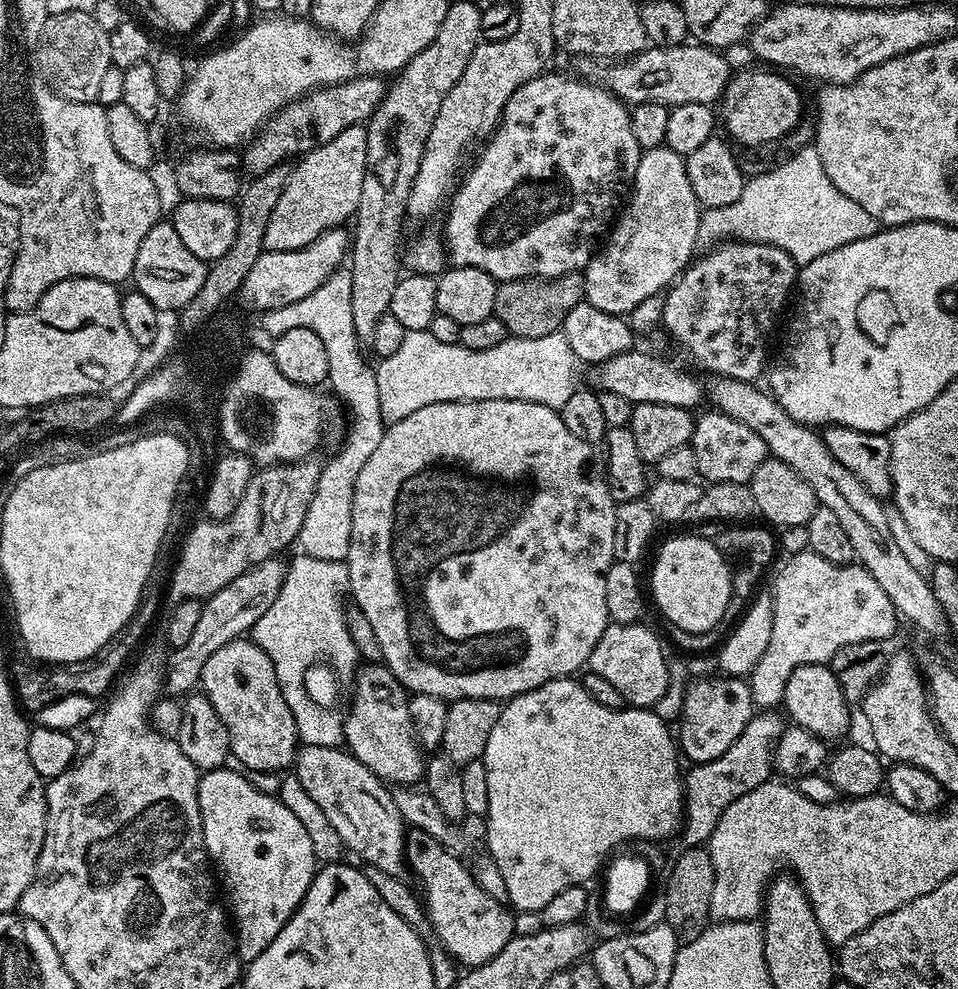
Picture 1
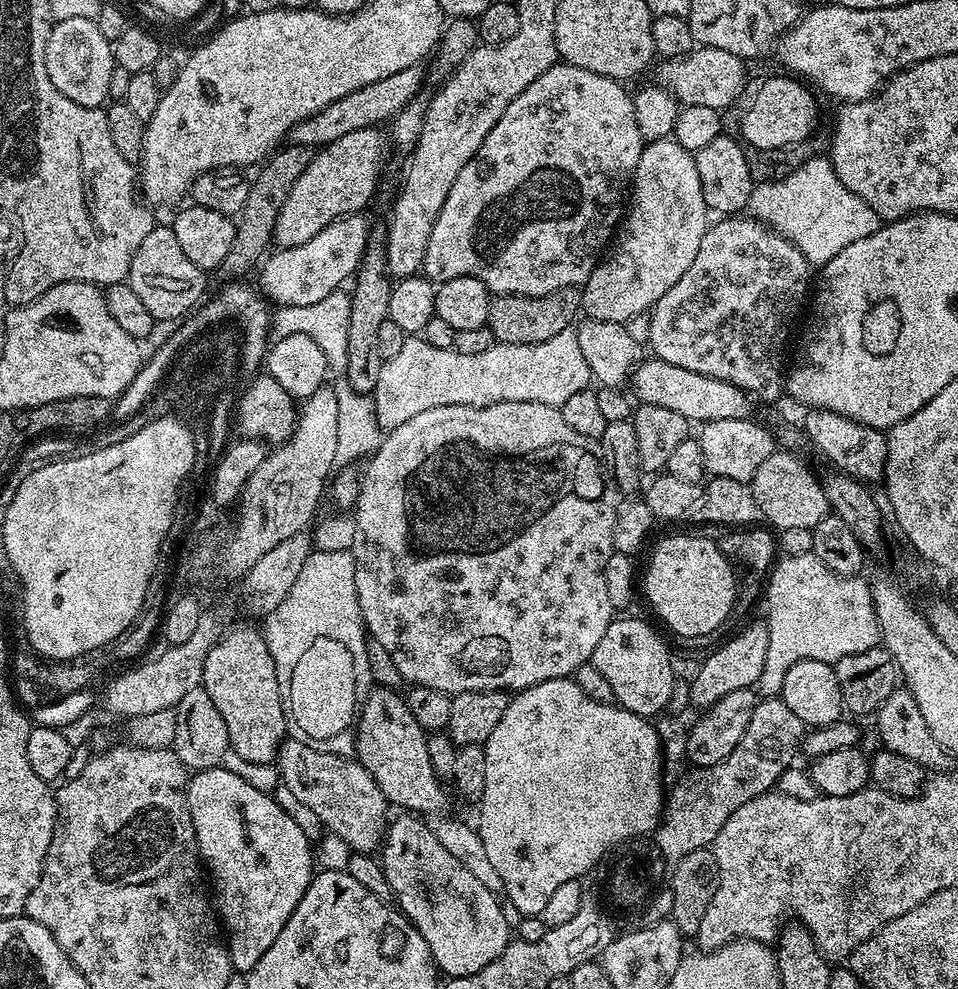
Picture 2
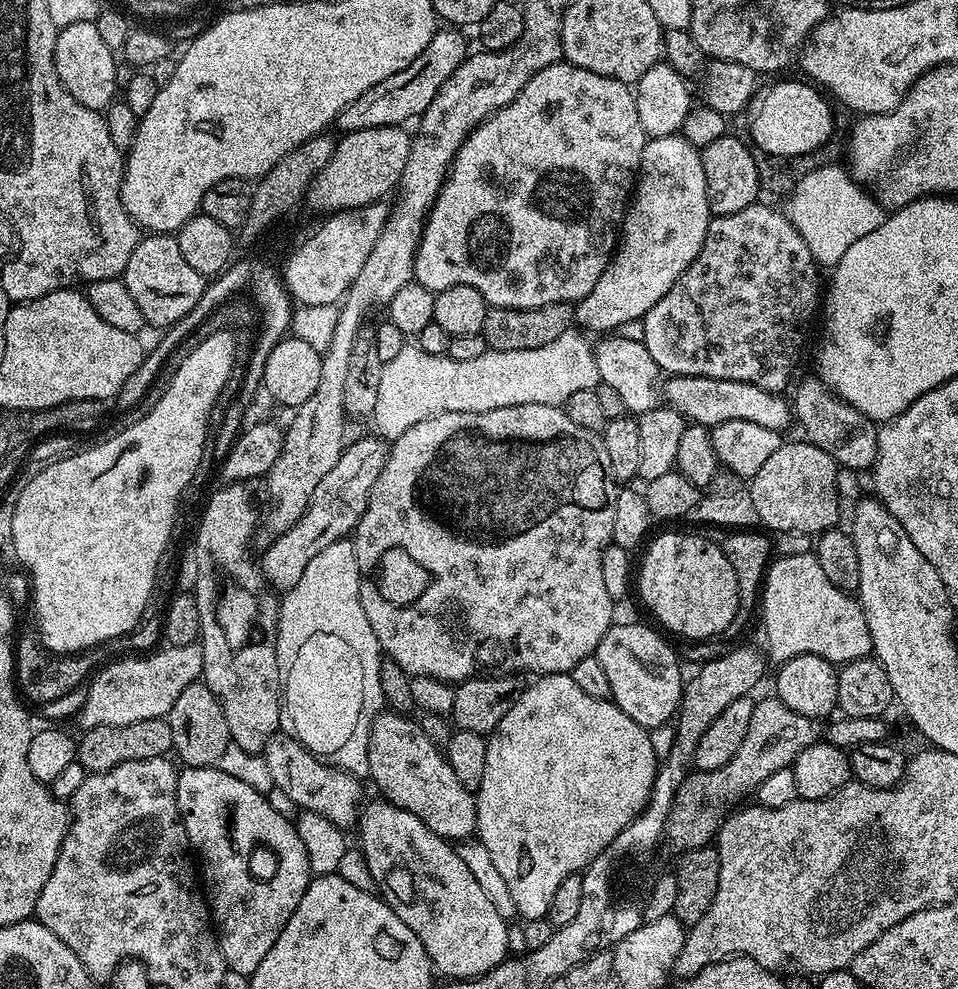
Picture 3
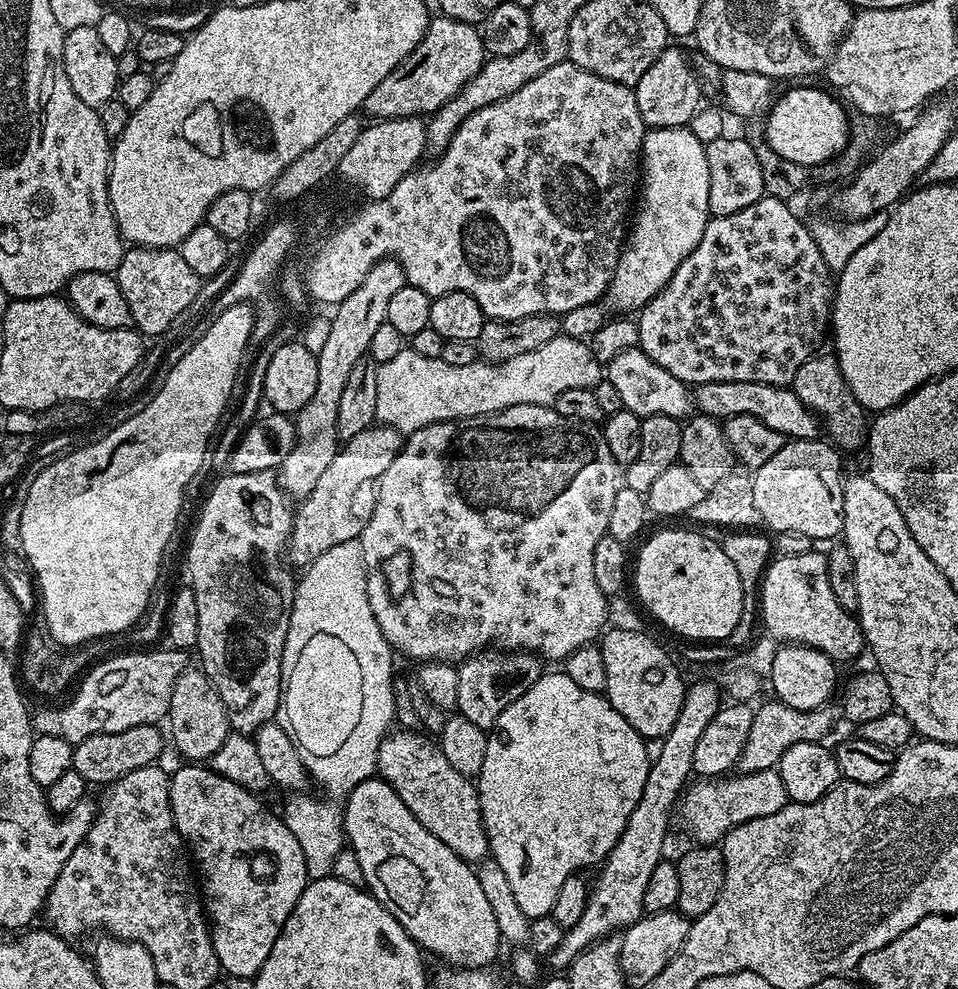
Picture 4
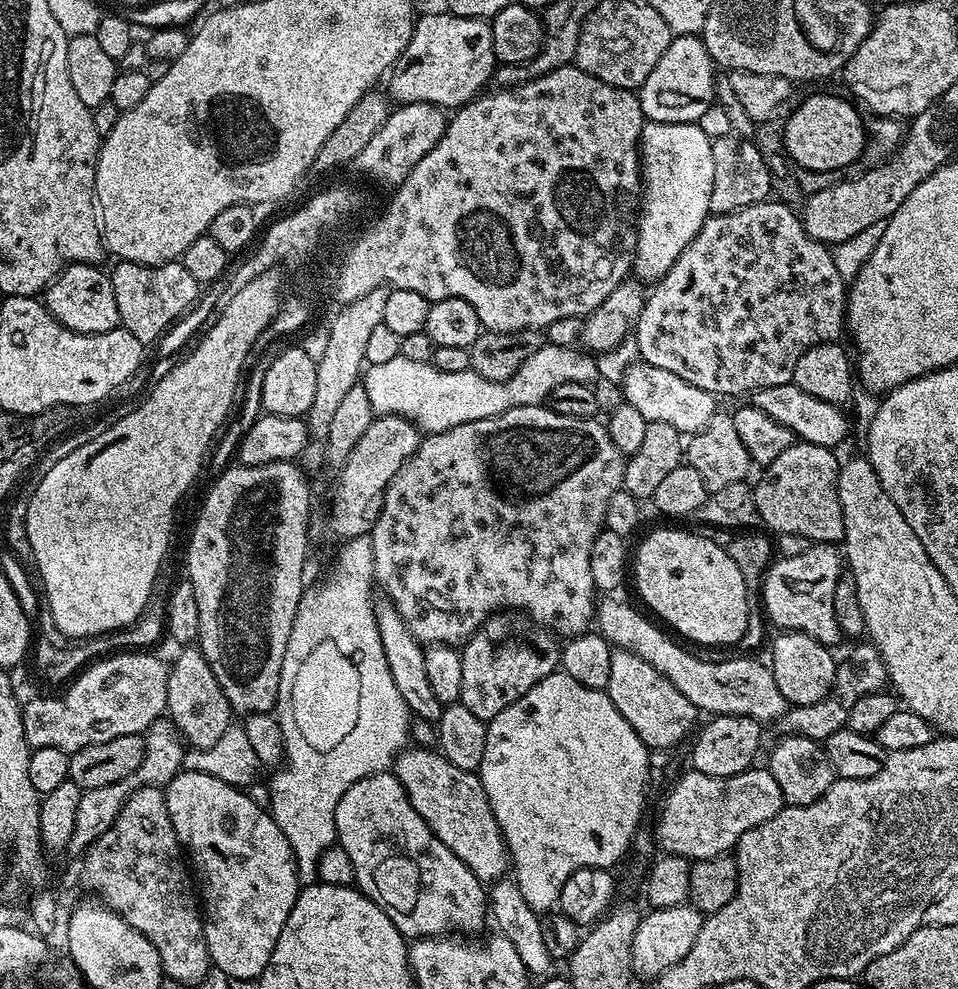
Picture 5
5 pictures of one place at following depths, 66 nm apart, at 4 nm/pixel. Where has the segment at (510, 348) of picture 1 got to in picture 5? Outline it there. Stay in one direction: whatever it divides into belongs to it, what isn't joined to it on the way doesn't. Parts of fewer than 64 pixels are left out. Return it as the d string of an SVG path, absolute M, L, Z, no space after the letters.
M545 344L510 379L502 382L483 378L472 369L446 373L432 364L413 362L398 355L388 362L368 364L362 374L362 383L373 413L406 417L426 434L445 432L454 426L494 417L522 405L543 405L551 390L564 382L595 383L599 377L596 360L589 353L577 350Z

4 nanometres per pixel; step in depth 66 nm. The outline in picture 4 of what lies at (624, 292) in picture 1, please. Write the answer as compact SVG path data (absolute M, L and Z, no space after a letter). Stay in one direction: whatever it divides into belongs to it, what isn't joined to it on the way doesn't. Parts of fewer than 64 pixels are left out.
M686 126L645 131L638 203L634 208L630 231L620 249L618 266L604 292L602 303L578 306L578 310L563 313L560 320L563 335L578 340L595 336L606 322L603 304L612 314L639 313L661 292L666 282L674 278L674 270L682 266L694 246L702 242L702 234L710 219L710 166L706 166L704 146Z

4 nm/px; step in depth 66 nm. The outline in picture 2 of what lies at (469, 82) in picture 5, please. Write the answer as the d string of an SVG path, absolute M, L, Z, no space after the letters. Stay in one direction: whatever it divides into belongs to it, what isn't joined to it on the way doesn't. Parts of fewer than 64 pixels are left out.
M420 64L410 66L406 70L398 70L398 74L390 74L390 78L382 78L378 82L370 82L370 86L362 86L346 98L326 106L318 114L298 122L290 133L291 143L323 146L342 138L342 134L351 134L353 130L366 130L390 122L398 113L421 95L420 87L424 84L424 72Z

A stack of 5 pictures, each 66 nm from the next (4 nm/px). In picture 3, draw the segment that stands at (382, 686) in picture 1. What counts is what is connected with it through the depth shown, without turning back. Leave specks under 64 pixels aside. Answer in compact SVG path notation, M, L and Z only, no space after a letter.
M382 710L374 718L368 739L368 770L381 797L394 806L414 814L431 832L443 836L449 842L464 842L476 830L476 798L473 789L458 782L458 774L448 765L445 755L426 738L419 723L411 715L400 715L391 710Z

